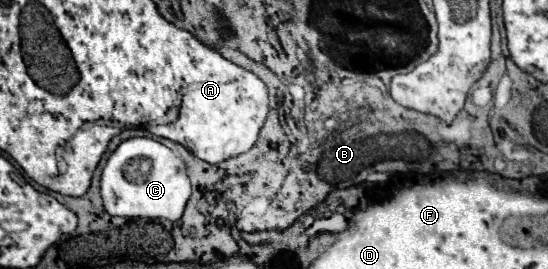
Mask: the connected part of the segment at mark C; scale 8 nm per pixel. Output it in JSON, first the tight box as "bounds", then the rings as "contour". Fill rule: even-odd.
{"bounds":[100,138,190,222],"contour":[[[128,138],[110,154],[102,170],[100,194],[104,210],[110,216],[148,220],[166,218],[174,222],[180,220],[190,198],[190,180],[184,162],[170,148],[154,138]]]}

